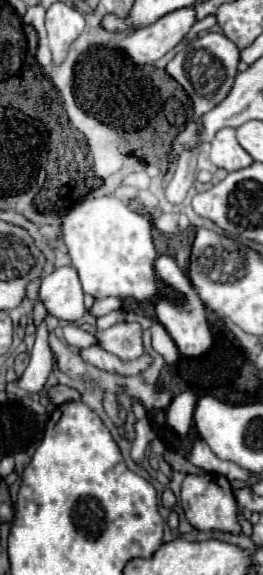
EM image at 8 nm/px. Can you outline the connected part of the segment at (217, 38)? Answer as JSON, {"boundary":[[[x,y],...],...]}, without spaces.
{"boundary":[[[208,32],[204,36],[190,40],[186,44],[186,48],[180,50],[166,64],[166,72],[192,98],[194,116],[202,118],[208,110],[212,110],[212,106],[218,106],[228,96],[228,90],[232,90],[232,78],[236,78],[236,74],[238,74],[238,62],[240,62],[240,48],[224,34]]]}

